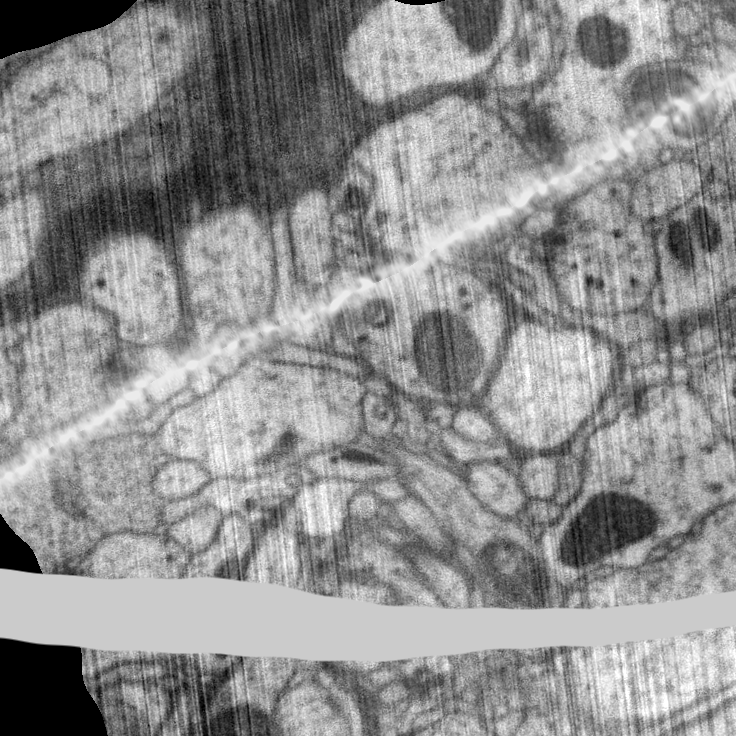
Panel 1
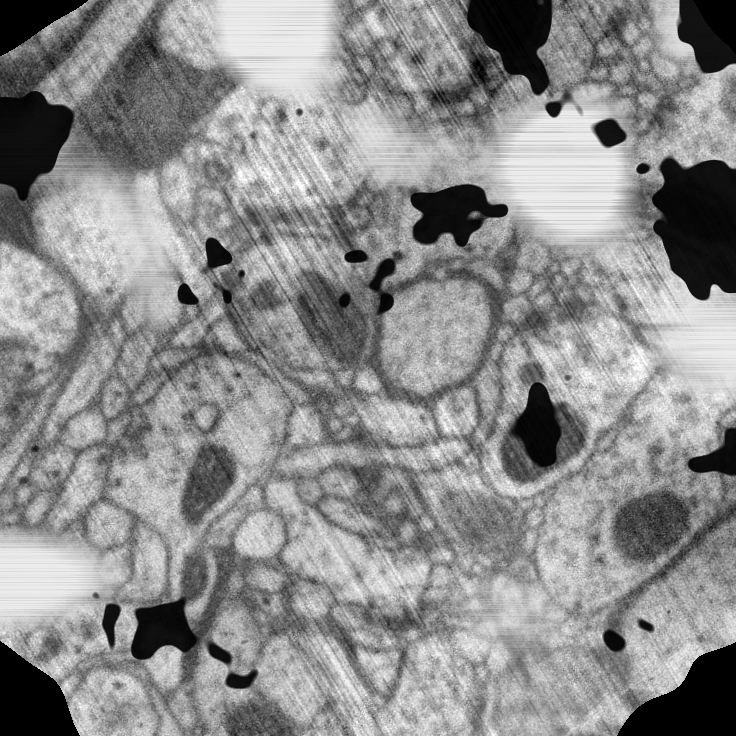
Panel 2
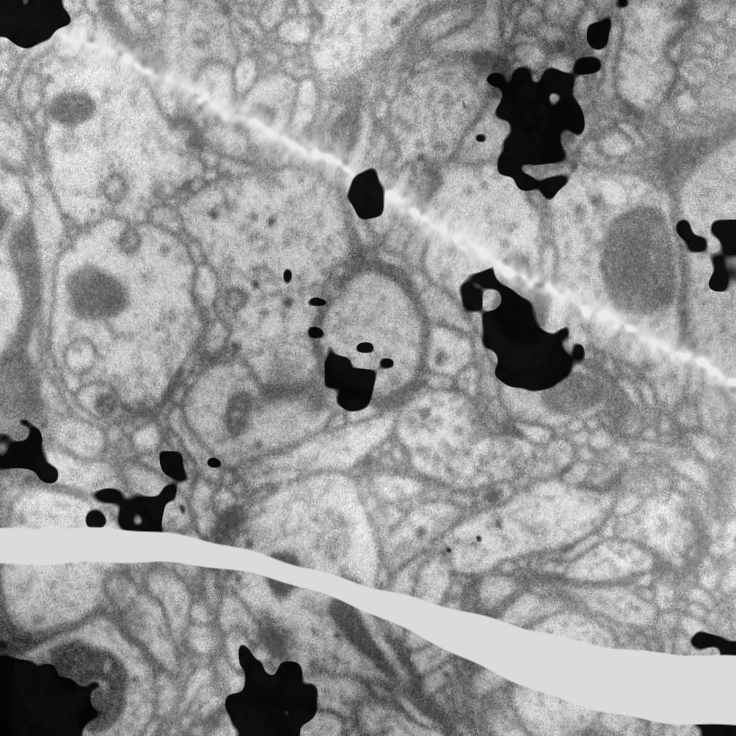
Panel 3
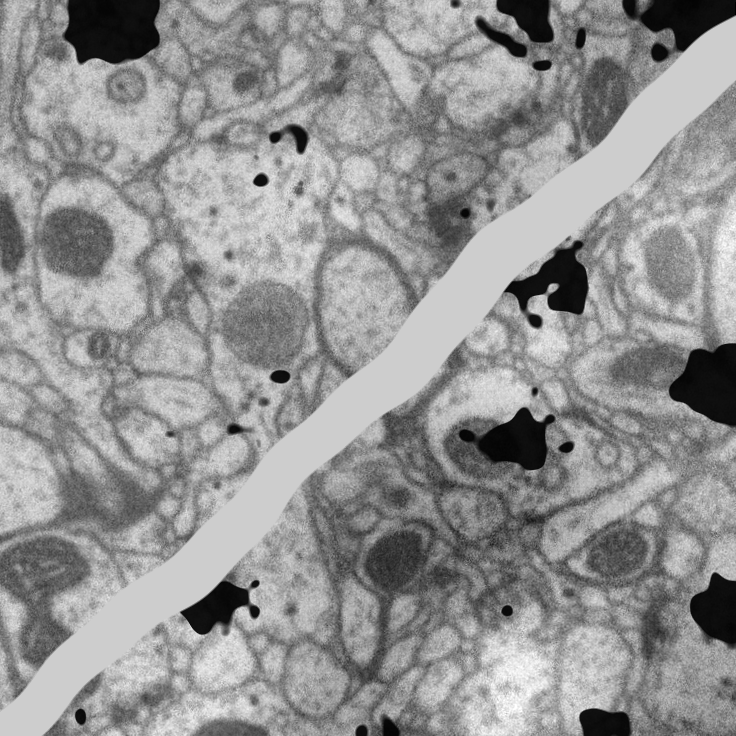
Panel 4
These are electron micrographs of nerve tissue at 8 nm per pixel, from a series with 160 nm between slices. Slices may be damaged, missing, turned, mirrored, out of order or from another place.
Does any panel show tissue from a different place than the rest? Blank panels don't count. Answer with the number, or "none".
none

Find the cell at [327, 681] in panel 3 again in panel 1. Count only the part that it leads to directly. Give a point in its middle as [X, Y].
[196, 529]

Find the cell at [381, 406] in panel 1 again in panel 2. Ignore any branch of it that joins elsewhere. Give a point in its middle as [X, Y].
[304, 429]

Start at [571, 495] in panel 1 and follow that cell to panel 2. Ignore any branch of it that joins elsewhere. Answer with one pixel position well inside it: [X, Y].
[485, 381]

